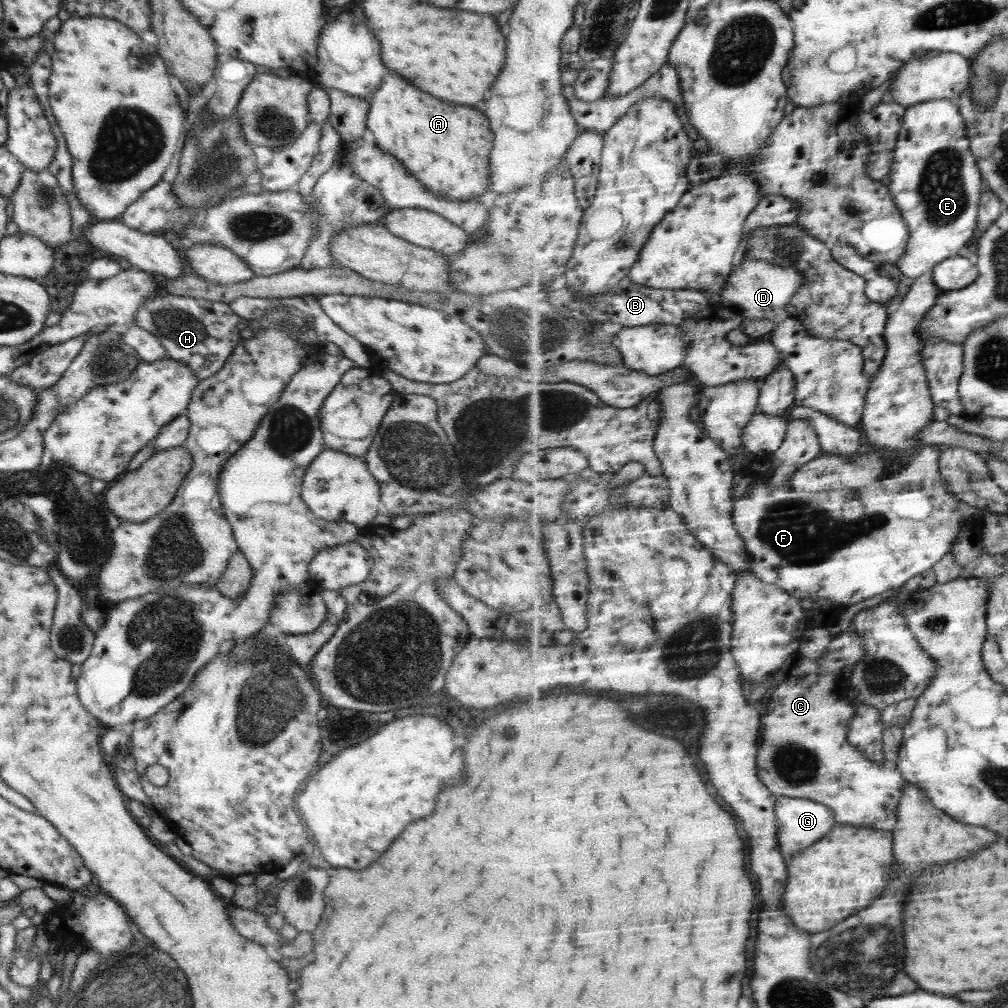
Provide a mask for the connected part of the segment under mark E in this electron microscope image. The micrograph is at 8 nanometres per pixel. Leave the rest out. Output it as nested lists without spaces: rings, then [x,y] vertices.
[[[936,99],[908,107],[896,147],[896,160],[890,174],[896,203],[903,210],[909,228],[907,253],[900,259],[899,270],[908,278],[923,277],[942,262],[964,251],[979,226],[980,204],[985,194],[983,170],[972,152],[972,140],[961,105],[953,99]]]

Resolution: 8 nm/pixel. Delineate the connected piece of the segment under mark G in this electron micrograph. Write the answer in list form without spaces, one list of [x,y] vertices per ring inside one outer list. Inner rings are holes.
[[[780,797],[777,814],[779,817],[780,850],[787,858],[789,866],[796,854],[804,852],[804,849],[822,840],[828,832],[832,832],[839,825],[832,807],[807,798]]]

